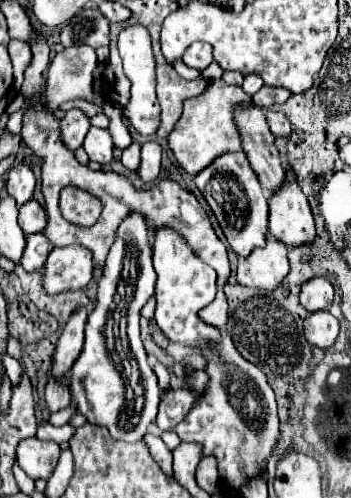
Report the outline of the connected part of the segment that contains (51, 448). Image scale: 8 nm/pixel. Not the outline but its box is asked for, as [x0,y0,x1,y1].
[16,438,60,480]

